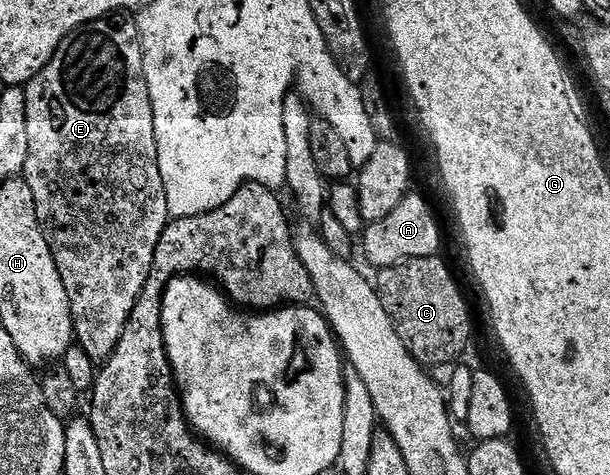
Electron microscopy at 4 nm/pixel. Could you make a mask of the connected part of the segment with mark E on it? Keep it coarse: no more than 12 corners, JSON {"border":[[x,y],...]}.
{"border":[[137,21],[24,89],[77,345],[102,364],[171,221]]}

